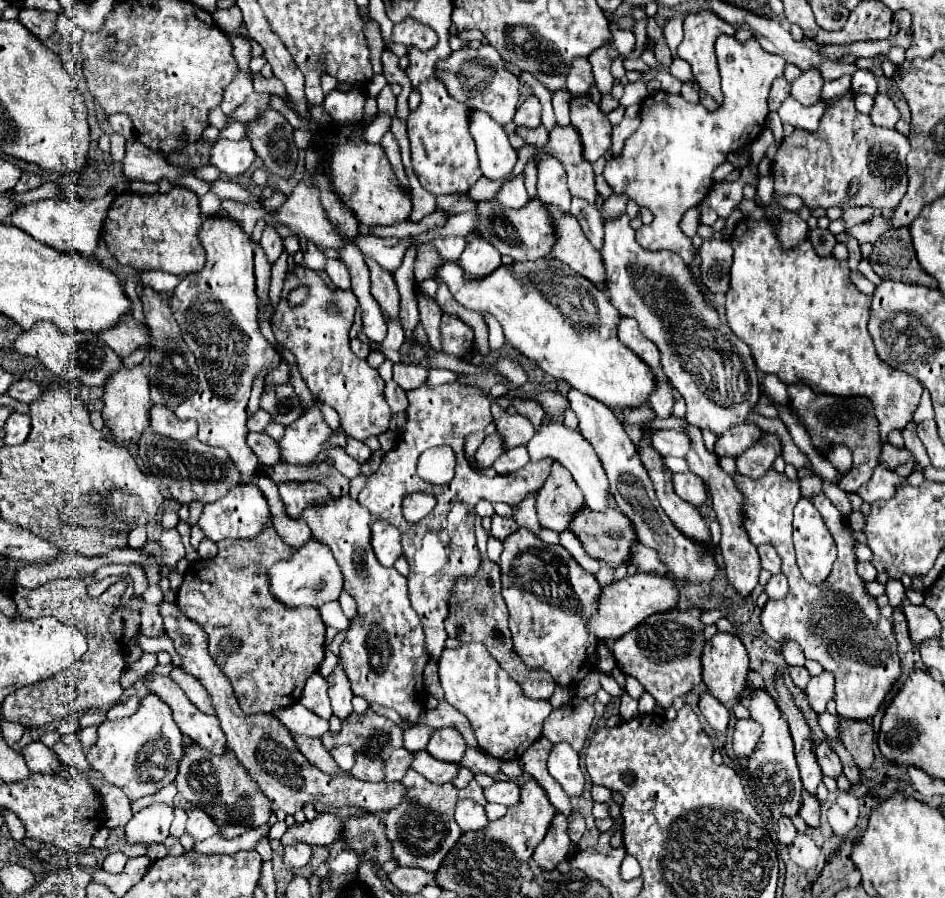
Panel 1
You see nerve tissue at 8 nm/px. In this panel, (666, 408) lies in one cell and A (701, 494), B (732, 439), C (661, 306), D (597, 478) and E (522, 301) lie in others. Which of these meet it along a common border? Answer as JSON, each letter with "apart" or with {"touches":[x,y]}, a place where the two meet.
{"A":"apart","B":"apart","C":{"touches":[668,380]},"D":"apart","E":{"touches":[655,389]}}

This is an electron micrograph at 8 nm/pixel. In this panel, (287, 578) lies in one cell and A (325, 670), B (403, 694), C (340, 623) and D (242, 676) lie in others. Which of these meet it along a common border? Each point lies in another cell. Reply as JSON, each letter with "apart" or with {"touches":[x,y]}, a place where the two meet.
{"A":"apart","B":{"touches":[333,558]},"C":{"touches":[328,601]},"D":{"touches":[271,589]}}

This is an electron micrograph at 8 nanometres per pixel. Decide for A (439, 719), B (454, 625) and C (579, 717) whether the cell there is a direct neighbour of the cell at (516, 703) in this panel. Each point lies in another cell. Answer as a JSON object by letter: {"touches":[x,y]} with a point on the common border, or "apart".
{"A":{"touches":[467,718]},"B":{"touches":[505,671]},"C":{"touches":[545,720]}}

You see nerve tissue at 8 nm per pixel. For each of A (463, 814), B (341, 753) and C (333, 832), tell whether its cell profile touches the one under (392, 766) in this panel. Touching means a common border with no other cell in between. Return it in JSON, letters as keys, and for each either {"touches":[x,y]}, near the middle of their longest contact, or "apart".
{"A":"apart","B":"apart","C":"apart"}

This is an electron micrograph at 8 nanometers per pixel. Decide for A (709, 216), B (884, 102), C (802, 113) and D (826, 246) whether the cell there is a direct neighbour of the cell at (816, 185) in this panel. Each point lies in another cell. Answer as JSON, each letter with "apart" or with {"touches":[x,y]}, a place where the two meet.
{"A":"apart","B":{"touches":[877,125]},"C":{"touches":[820,118]},"D":"apart"}

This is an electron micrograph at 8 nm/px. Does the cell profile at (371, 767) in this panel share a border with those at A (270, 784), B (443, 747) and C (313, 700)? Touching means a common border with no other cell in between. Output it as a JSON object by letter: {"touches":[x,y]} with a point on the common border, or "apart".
{"A":{"touches":[367,780]},"B":"apart","C":"apart"}

